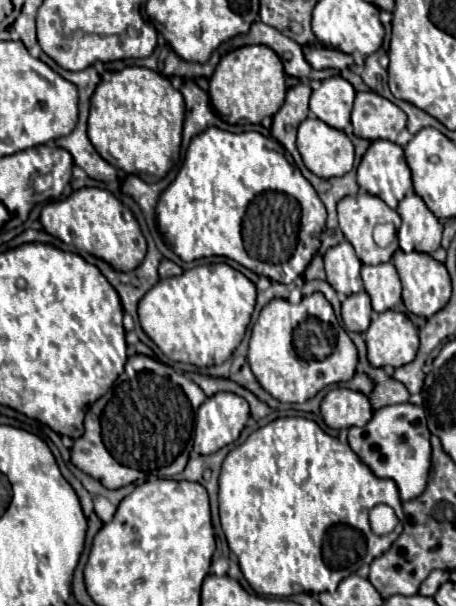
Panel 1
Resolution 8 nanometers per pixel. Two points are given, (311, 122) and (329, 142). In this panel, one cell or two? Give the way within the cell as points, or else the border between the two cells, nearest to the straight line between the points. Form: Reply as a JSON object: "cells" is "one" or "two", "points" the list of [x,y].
{"cells":"one","points":[[321,131]]}

